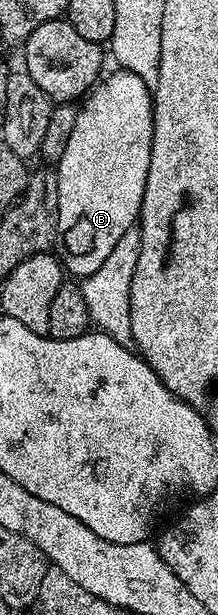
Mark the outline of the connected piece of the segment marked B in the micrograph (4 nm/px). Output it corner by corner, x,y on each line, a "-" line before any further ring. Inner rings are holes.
116,69
113,75
105,74
103,78
97,82
96,86
88,92
83,100
84,108
81,106
76,113
74,121
74,133
70,133
70,141
66,141
66,153
62,153
60,162
55,168
58,177
58,236
59,246
64,246
64,255
62,254
62,266
69,276
80,275
79,277
87,277
93,275
102,269
102,261
106,261
106,257
110,257
114,245
118,245
118,241
122,241
122,233
133,230
137,226
140,217
140,206
144,200
144,190
146,189
146,173
150,169
150,149
152,148
152,134
154,133
154,125
152,124
152,92
150,85
146,81
142,81
142,77
138,77
134,73
123,69

